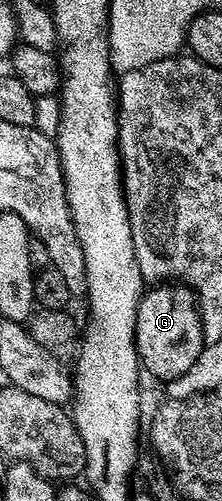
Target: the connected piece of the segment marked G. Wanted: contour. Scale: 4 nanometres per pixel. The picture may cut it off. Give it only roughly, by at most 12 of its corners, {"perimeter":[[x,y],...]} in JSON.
{"perimeter":[[147,287],[134,344],[161,382],[188,374],[206,344],[194,291]]}

